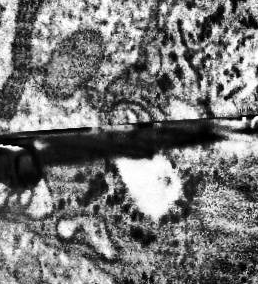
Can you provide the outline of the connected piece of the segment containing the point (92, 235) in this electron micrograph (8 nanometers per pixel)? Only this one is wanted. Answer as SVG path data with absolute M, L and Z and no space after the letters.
M76 216L76 218L60 218L58 220L58 238L64 242L76 240L94 248L100 258L114 260L118 250L108 236L106 224L100 216Z

